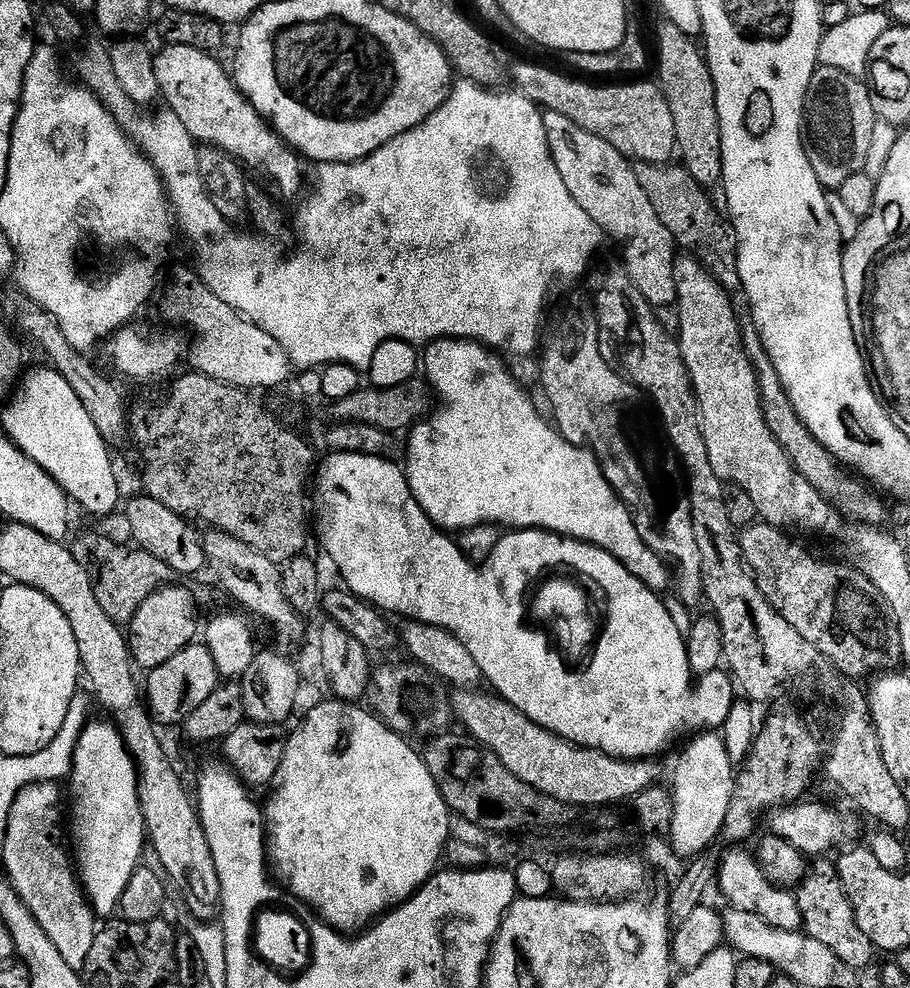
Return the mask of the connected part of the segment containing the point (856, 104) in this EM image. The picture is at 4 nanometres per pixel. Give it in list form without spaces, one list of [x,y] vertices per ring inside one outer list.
[[[823,66],[810,78],[804,99],[804,153],[825,190],[838,190],[846,178],[864,171],[877,122],[872,93],[863,79]]]

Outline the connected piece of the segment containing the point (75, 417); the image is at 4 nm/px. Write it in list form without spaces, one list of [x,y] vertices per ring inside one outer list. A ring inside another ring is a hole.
[[[51,366],[36,368],[19,381],[14,395],[7,401],[4,412],[4,431],[33,464],[46,470],[69,501],[81,504],[96,516],[108,516],[120,504],[120,484],[112,469],[110,446],[98,434],[98,426],[86,414],[82,398],[74,394],[70,382]],[[29,375],[29,376],[28,376]],[[28,376],[28,377],[27,377]]]

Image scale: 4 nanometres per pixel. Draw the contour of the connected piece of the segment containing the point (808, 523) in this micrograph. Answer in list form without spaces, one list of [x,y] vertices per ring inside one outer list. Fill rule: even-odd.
[[[691,254],[677,255],[674,282],[674,308],[675,311],[680,311],[678,343],[692,378],[696,400],[700,403],[700,422],[704,426],[706,448],[710,466],[714,466],[714,474],[718,474],[718,478],[724,481],[725,485],[742,489],[754,502],[759,519],[773,528],[788,530],[793,524],[804,532],[821,532],[824,536],[838,535],[844,524],[846,525],[845,517],[792,465],[792,460],[786,454],[786,450],[782,450],[778,438],[774,436],[764,417],[760,379],[744,349],[742,320],[736,317],[736,308],[728,297],[731,296],[729,289],[722,287],[712,273]]]

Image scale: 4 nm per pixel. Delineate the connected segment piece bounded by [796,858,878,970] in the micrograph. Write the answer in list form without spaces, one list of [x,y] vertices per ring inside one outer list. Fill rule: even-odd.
[[[820,858],[811,865],[808,875],[796,892],[796,901],[802,910],[803,931],[807,935],[818,938],[822,946],[834,950],[834,954],[838,954],[838,958],[842,958],[846,966],[857,970],[871,966],[872,959],[878,956],[878,949],[870,942],[870,938],[866,938],[862,926],[858,926],[854,906],[842,886],[837,865],[833,861],[831,864],[828,858]]]

